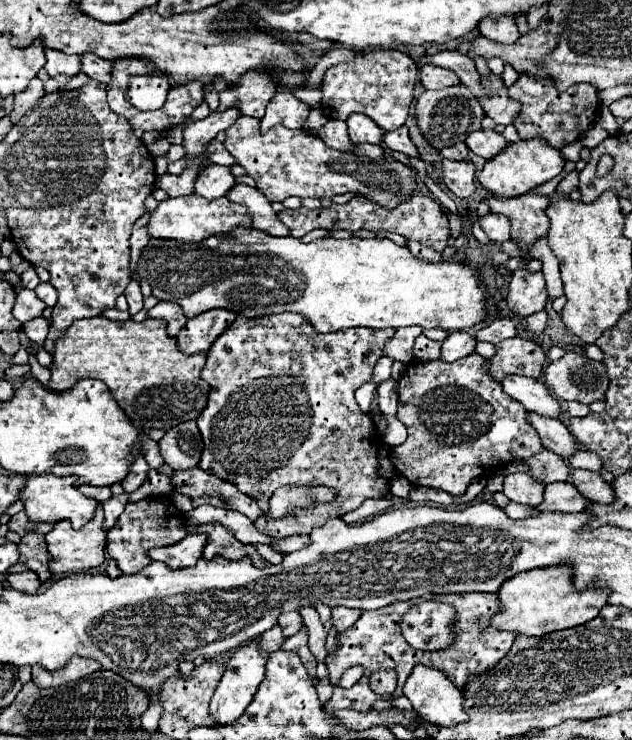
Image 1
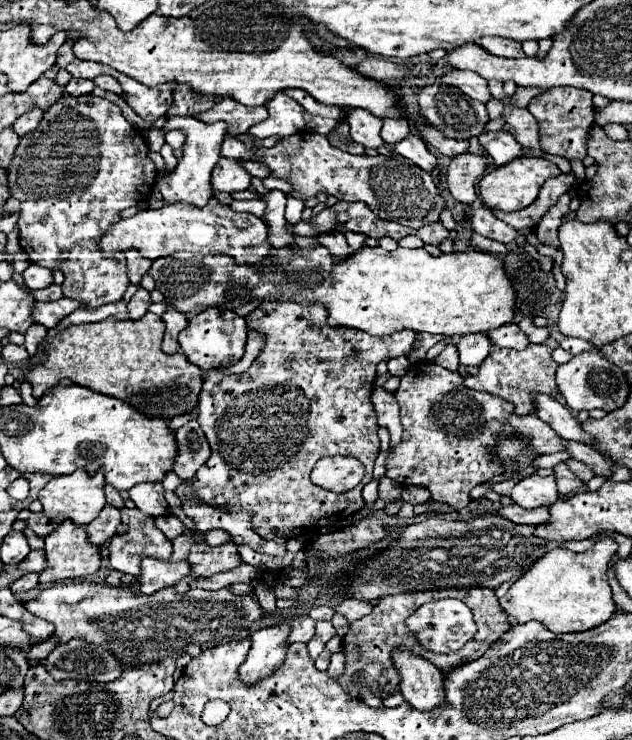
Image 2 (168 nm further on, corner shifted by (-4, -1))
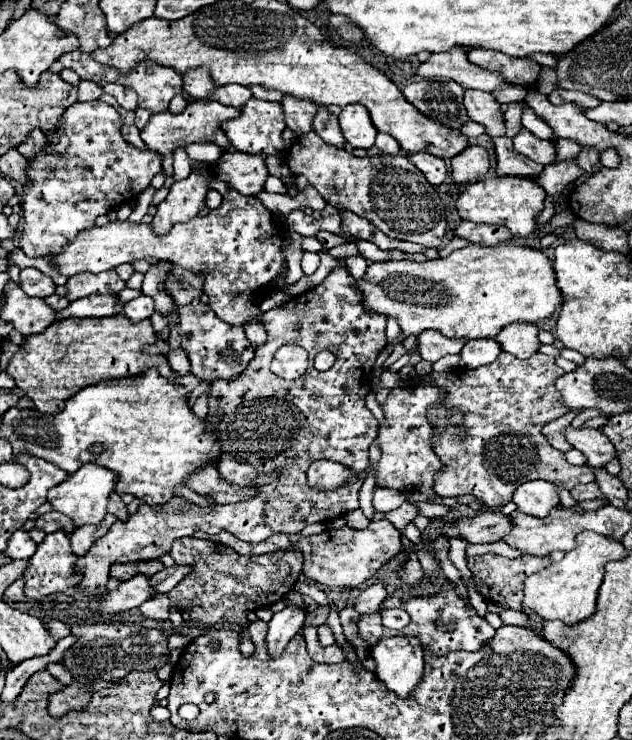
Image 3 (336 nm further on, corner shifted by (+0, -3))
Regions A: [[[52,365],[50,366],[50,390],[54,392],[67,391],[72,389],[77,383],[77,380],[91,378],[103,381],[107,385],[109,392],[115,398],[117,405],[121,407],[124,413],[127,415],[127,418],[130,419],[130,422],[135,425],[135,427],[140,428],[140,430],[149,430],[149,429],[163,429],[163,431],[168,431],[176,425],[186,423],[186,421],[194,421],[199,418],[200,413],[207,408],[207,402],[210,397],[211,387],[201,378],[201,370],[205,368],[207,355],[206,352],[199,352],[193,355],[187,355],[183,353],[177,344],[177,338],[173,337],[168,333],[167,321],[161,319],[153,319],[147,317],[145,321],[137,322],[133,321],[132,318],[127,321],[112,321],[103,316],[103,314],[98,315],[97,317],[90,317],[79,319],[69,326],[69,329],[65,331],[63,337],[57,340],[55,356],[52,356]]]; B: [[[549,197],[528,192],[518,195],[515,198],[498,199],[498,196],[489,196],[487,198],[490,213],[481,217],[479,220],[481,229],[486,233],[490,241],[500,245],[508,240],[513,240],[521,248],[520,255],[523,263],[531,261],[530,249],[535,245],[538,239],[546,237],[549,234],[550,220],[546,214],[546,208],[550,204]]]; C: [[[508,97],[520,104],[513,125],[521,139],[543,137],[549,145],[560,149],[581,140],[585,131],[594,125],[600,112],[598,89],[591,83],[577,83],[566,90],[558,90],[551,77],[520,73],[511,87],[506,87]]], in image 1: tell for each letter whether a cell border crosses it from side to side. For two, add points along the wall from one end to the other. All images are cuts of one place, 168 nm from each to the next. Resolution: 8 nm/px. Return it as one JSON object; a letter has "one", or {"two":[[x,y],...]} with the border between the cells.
{"A":"one","B":{"two":[[490,212],[500,213],[508,220],[510,223],[510,239]]},"C":"one"}

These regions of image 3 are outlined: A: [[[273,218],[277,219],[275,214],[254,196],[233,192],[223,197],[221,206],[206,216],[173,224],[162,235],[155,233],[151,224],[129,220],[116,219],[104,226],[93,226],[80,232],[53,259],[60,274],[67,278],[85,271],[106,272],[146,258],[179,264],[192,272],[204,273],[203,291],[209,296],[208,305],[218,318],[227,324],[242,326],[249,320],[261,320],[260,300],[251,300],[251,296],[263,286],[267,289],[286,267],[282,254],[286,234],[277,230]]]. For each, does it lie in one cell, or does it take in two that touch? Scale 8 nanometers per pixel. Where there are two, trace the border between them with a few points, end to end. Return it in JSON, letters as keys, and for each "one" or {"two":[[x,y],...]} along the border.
{"A":"one"}

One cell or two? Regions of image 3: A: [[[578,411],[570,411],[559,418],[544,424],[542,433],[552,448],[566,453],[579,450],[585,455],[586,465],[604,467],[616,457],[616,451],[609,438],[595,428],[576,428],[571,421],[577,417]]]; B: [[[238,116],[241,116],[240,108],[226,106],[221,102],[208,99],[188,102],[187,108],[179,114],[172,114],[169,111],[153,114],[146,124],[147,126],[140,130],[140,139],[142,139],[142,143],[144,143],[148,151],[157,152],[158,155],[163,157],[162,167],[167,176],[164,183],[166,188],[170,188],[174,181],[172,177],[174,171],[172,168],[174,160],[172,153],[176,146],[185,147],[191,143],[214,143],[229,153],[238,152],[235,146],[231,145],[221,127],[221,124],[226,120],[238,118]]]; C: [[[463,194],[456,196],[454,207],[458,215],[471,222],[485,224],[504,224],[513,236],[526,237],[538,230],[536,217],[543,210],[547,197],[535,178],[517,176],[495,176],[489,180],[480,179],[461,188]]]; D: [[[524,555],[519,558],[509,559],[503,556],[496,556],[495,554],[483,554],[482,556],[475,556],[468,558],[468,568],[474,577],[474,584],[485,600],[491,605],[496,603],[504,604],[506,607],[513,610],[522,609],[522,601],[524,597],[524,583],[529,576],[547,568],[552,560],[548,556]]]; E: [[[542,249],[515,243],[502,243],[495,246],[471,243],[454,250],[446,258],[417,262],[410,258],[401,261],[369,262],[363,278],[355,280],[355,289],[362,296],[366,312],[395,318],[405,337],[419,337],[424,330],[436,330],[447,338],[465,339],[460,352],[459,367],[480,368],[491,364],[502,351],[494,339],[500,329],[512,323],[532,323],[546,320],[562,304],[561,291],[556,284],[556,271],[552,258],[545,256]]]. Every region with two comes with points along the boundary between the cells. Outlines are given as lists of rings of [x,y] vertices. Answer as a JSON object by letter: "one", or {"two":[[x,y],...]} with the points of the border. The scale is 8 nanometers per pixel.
{"A":{"two":[[570,425],[567,425],[563,432],[564,438],[572,448]]},"B":"one","C":"one","D":"one","E":{"two":[[493,338],[479,337],[465,340]]}}

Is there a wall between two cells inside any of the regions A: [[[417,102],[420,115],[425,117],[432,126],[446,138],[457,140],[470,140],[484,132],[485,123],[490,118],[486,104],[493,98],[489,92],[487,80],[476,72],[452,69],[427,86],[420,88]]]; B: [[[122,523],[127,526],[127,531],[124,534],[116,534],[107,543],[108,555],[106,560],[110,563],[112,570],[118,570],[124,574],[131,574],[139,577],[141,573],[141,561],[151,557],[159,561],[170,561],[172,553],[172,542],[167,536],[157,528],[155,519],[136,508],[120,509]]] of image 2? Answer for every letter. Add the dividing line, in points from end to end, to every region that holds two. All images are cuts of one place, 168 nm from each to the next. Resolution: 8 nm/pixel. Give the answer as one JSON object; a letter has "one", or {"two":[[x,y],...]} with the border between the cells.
{"A":{"two":[[437,80],[448,86],[458,87],[468,97],[473,97],[484,105]]},"B":"one"}

